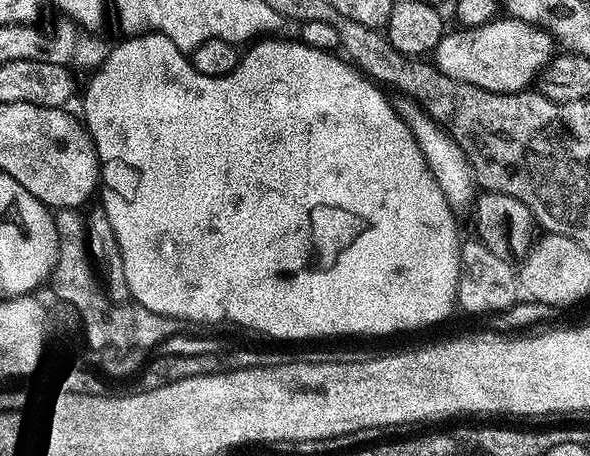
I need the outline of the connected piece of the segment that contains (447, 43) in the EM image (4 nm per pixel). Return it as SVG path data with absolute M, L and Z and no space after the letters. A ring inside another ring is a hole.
M494 18L474 28L446 31L435 49L435 65L444 76L479 86L488 92L523 92L551 58L551 37L544 28L522 20Z

